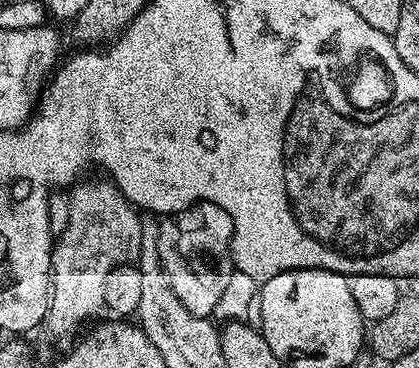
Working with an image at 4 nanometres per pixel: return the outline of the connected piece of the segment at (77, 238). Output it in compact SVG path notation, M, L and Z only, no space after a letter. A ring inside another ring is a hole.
M110 180L80 181L69 194L69 224L54 239L49 259L51 302L41 327L51 338L67 338L82 322L104 309L105 279L118 266L134 263L141 252L140 211Z

